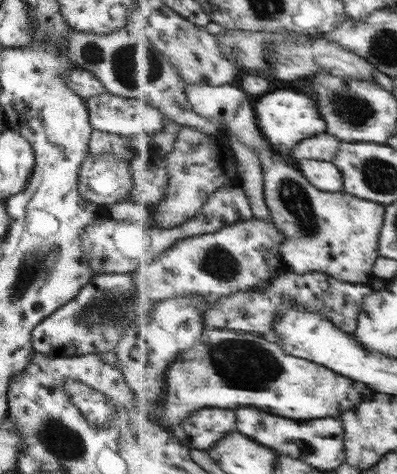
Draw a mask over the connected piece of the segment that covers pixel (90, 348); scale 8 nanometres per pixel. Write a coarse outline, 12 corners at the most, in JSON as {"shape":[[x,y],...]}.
{"shape":[[131,274],[95,275],[30,335],[47,357],[120,347],[159,301]]}

